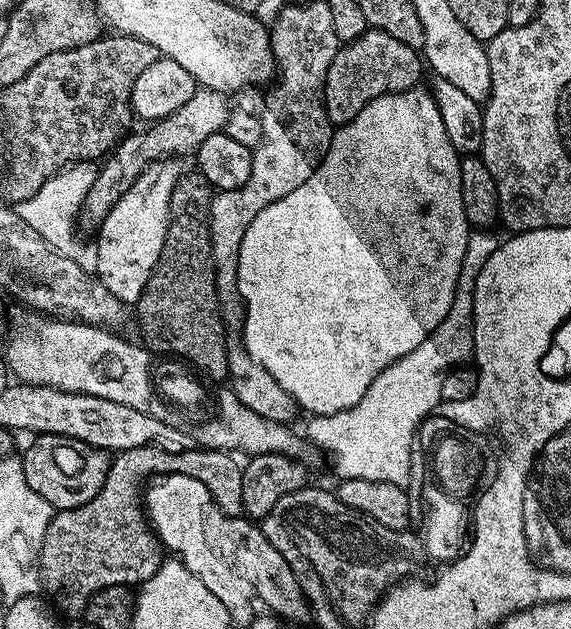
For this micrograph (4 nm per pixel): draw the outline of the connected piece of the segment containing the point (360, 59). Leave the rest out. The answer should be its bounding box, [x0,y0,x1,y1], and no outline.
[324,30,424,125]

